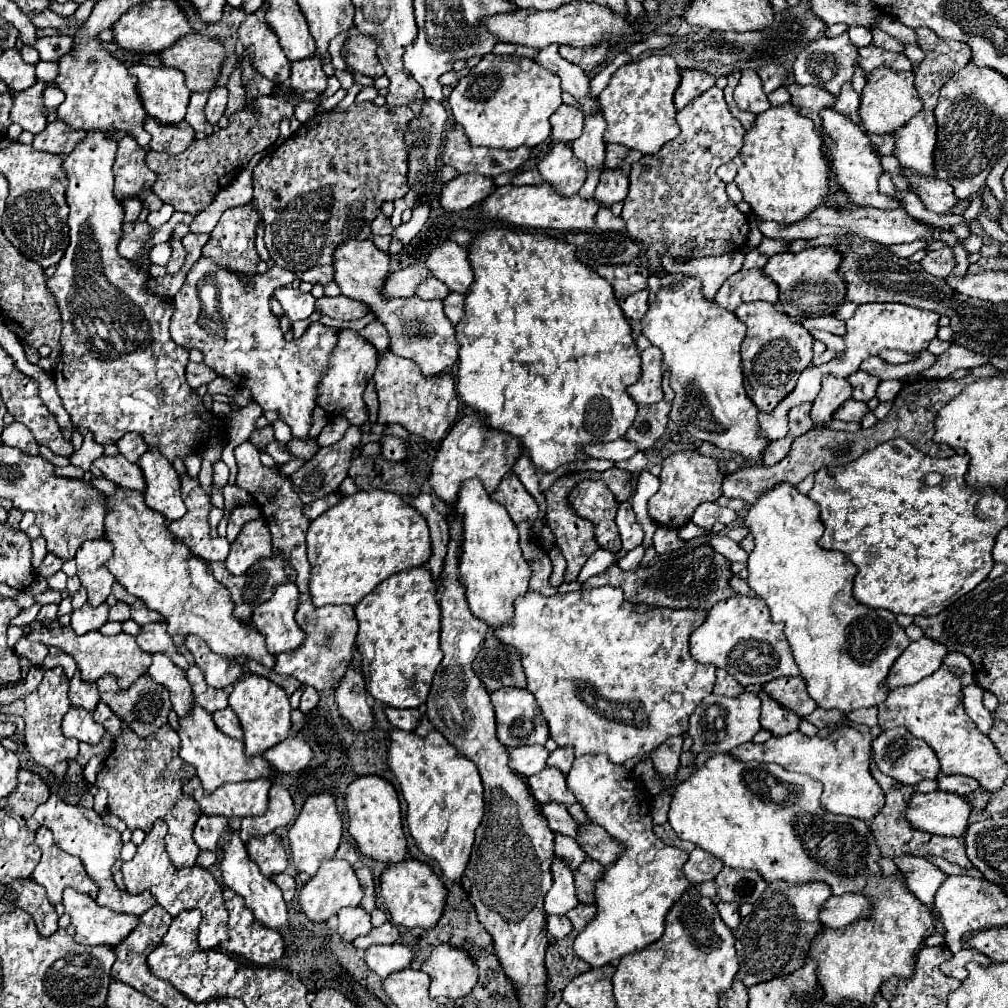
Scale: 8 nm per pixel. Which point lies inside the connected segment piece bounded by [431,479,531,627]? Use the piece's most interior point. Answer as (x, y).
(491, 568)

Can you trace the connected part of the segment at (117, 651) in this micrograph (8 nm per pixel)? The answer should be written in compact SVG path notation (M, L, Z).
M41 625L41 627L35 627L33 631L29 631L27 639L43 643L43 645L49 645L49 647L57 647L63 653L71 655L75 659L75 663L77 663L77 669L79 669L83 681L91 681L93 683L93 681L97 681L103 675L113 675L121 689L131 687L131 683L137 681L147 671L147 667L151 663L151 655L145 653L135 643L135 637L127 635L127 633L119 633L119 635L107 637L107 635L101 635L99 631L91 631L91 633L79 637L79 635L75 635L75 631L71 631L71 627L47 629L47 627Z

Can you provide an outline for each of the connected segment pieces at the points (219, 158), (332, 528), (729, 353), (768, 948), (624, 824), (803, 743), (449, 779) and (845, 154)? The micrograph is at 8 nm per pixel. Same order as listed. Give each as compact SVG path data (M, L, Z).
M265 95L265 97L257 97L257 101L251 107L233 113L229 117L231 121L229 127L215 131L203 141L193 141L191 147L187 147L179 155L147 151L145 163L157 175L153 193L163 203L173 205L175 211L183 211L191 215L201 213L205 207L209 207L213 197L221 189L225 189L247 167L247 163L257 153L263 153L269 145L275 143L275 139L279 137L279 123L281 119L287 117L293 117L293 107L289 107L281 99L273 99L271 95Z
M381 489L357 491L349 497L343 497L325 515L311 521L307 531L307 557L311 565L309 593L315 607L343 605L343 603L357 605L369 591L373 591L387 577L403 569L411 569L427 563L427 559L431 557L429 527L427 521L419 515L419 511L415 511L399 495Z
M683 277L679 289L673 289L673 283L661 283L655 301L649 303L647 313L641 319L641 333L651 341L651 345L661 349L663 363L669 369L671 389L675 391L669 419L677 427L689 431L697 441L709 441L719 449L743 455L747 459L747 467L753 467L769 443L767 439L759 437L759 411L743 389L739 347L745 339L745 325L735 317L735 313L719 307L715 301L705 299L701 293L701 281L697 277Z
M769 883L763 895L753 903L753 911L741 919L735 931L735 949L739 959L737 979L745 987L787 975L805 963L811 939L821 929L819 911L831 897L827 883L803 883L801 887L785 887L785 883Z
M607 755L577 757L567 775L567 785L581 803L587 819L607 829L609 835L623 845L619 859L605 867L603 875L595 881L595 919L591 919L591 925L573 941L573 951L579 959L591 967L603 967L613 959L619 961L623 955L651 945L663 935L667 911L691 885L683 875L687 853L657 839L647 797L651 793L629 769L613 765Z
M843 725L827 739L805 737L803 733L795 731L785 737L771 737L763 745L745 743L743 747L735 747L731 755L737 757L739 761L777 763L787 771L811 775L823 783L823 807L827 811L847 815L847 817L857 817L863 819L865 823L871 823L877 811L881 811L885 805L885 793L869 771L871 741L873 739L869 733L861 733L849 725Z
M393 729L389 733L389 739L391 739L391 743L387 749L387 765L389 765L391 773L397 777L399 785L401 785L401 793L407 801L409 833L415 839L417 847L441 865L447 879L459 881L469 863L475 829L479 827L481 817L483 817L483 785L481 785L477 767L469 759L463 759L461 755L457 755L455 747L439 731L431 731L425 737L419 737L417 733Z
M825 107L821 111L821 133L825 137L829 137L829 143L823 141L823 155L827 165L833 171L833 179L835 183L847 193L847 197L857 203L857 205L865 205L865 207L877 207L877 209L895 209L899 207L897 199L879 195L877 191L877 179L881 175L881 163L873 151L873 145L869 143L869 137L865 135L863 127L855 125L849 121L847 115Z

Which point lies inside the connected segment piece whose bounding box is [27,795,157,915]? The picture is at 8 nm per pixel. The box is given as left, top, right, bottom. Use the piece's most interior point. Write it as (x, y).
(81, 832)

